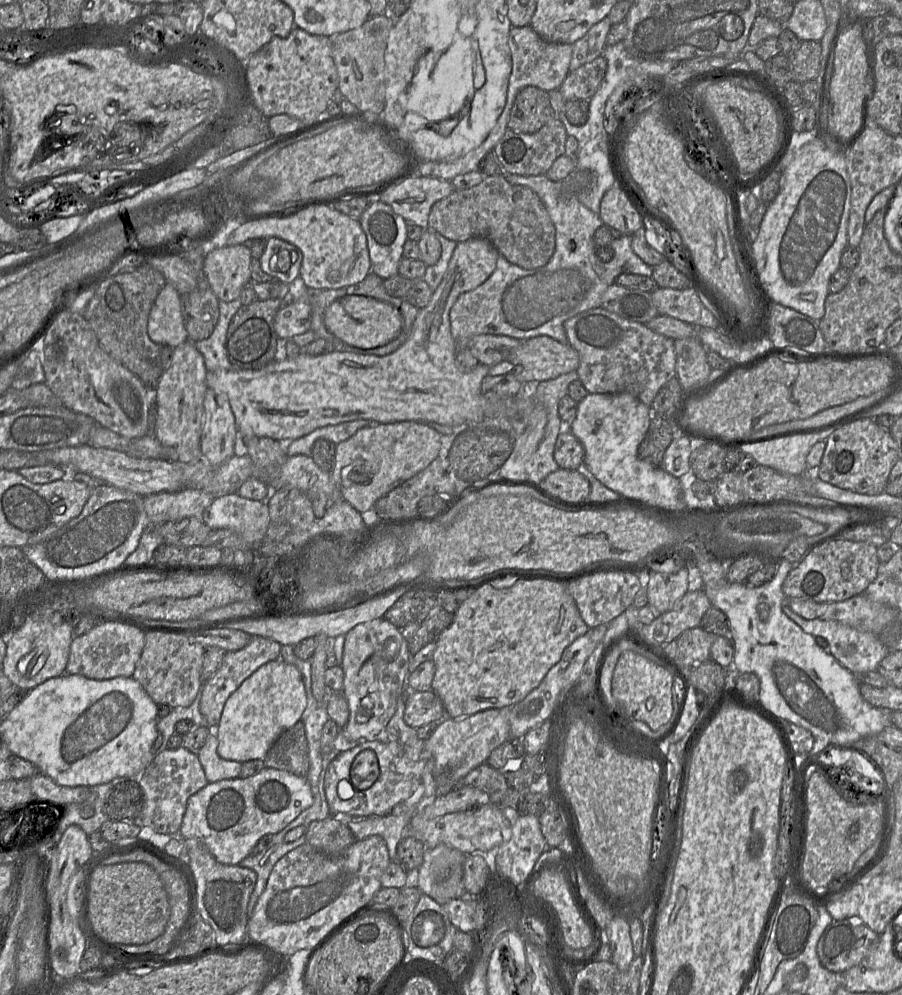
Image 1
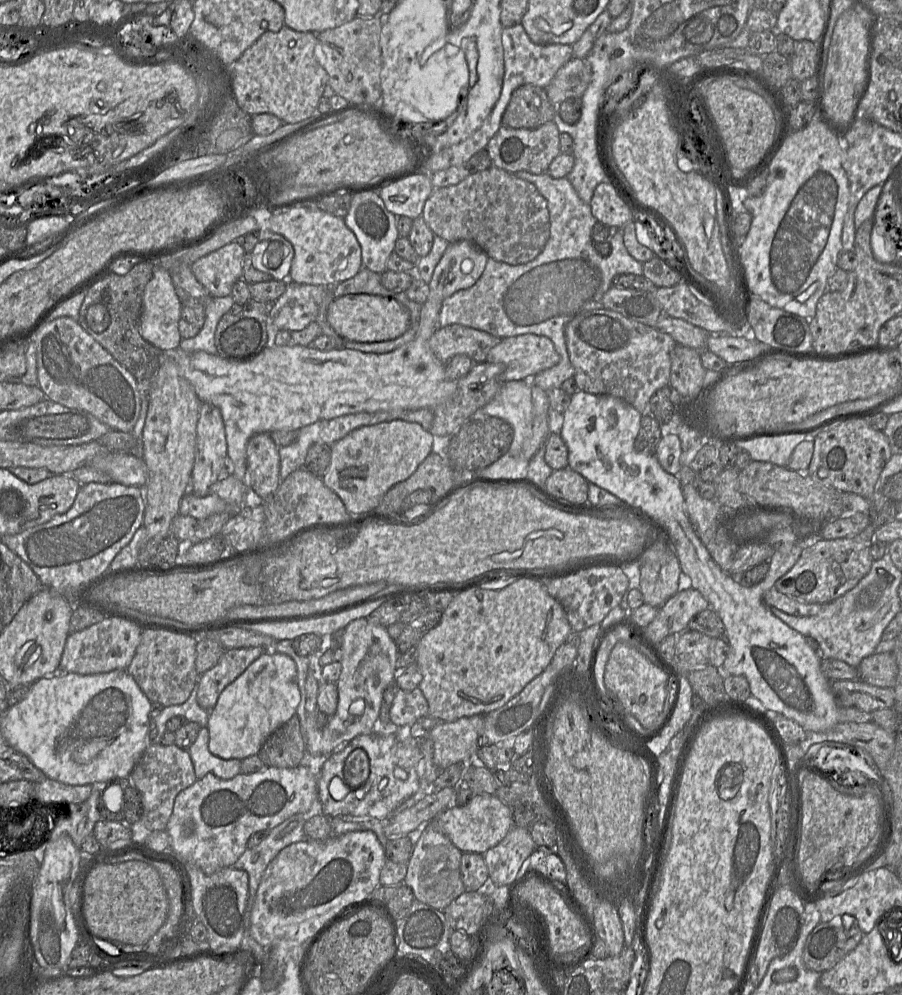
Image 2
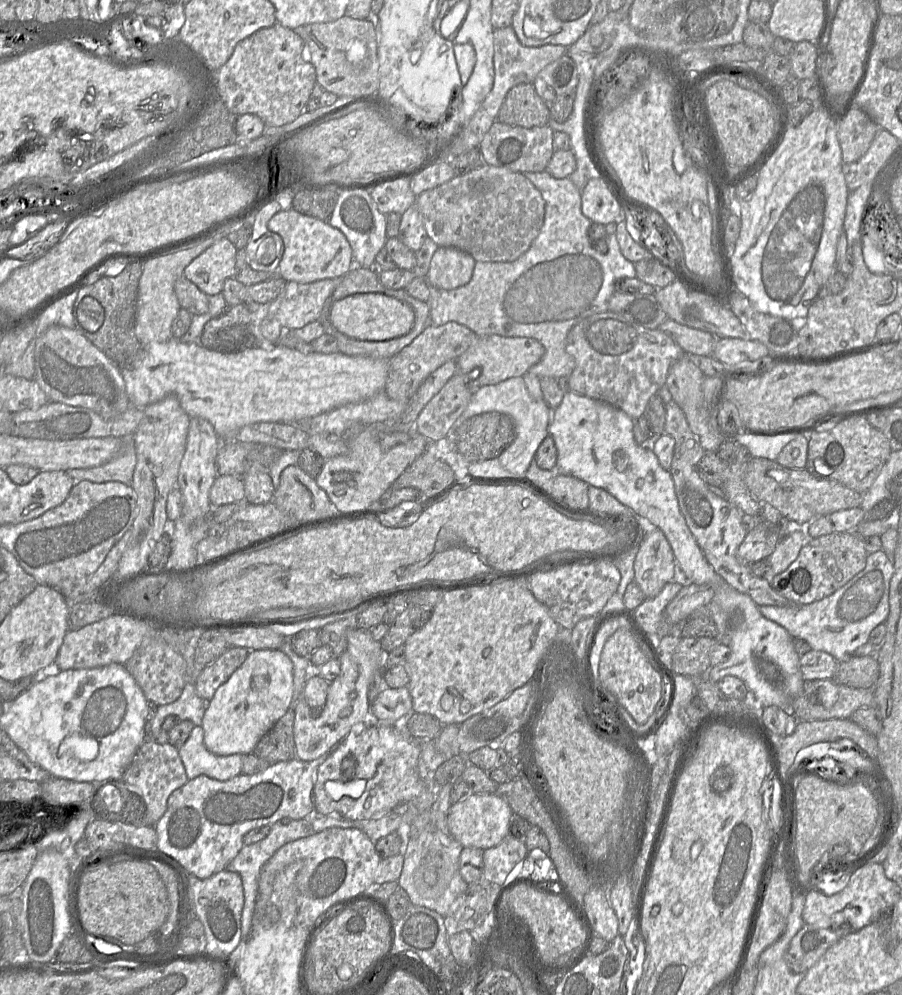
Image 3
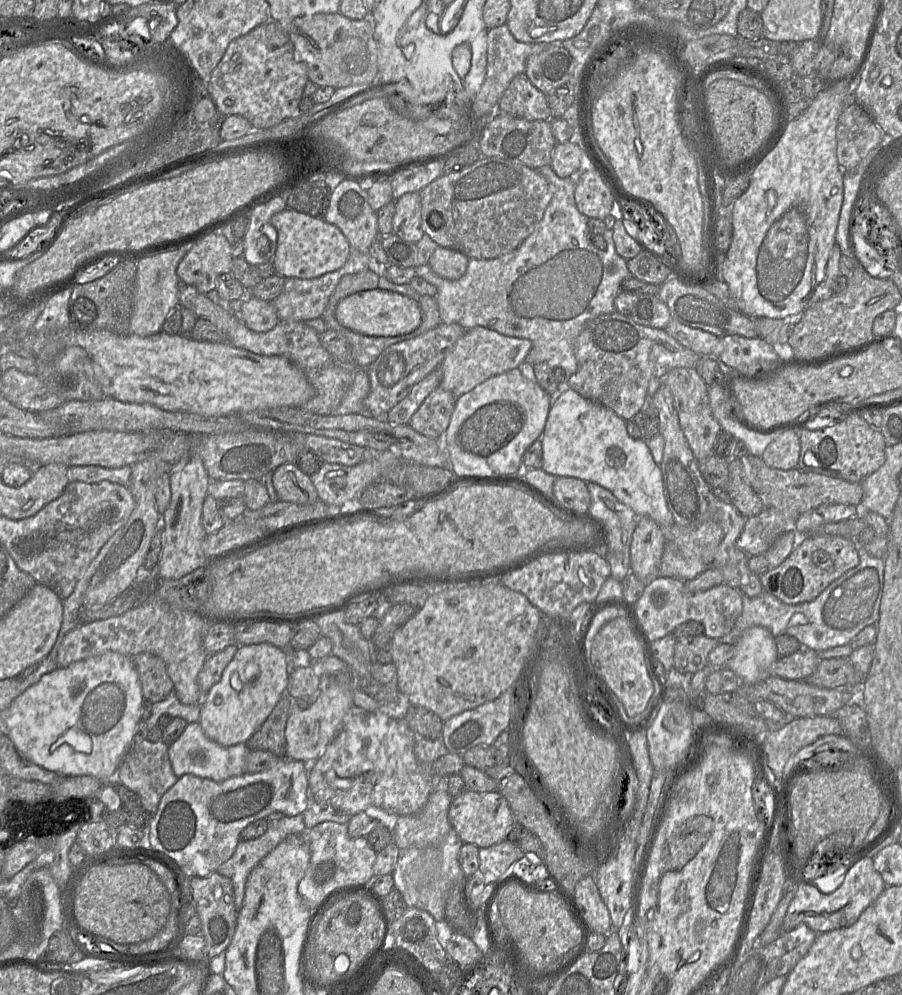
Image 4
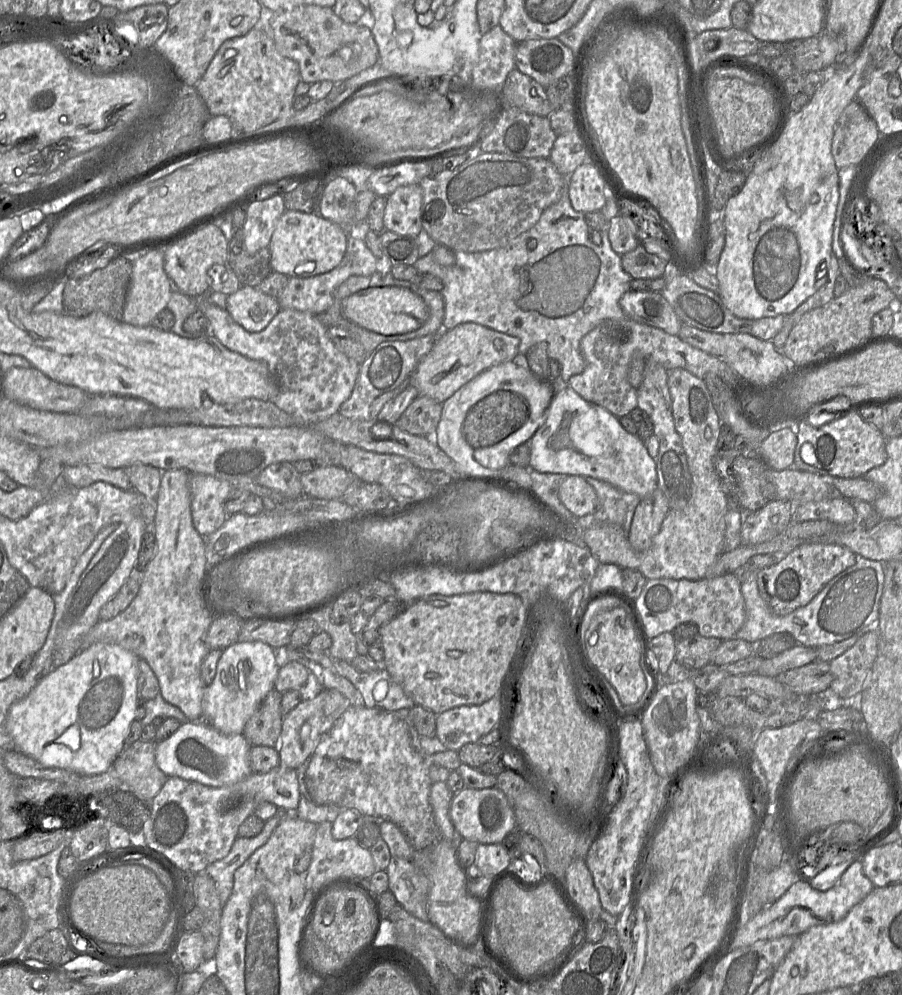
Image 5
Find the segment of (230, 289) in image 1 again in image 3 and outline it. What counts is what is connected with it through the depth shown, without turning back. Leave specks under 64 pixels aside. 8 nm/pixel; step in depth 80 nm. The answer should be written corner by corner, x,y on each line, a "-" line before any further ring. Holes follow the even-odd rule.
221,238
196,257
183,271
183,276
194,283
207,295
219,294
223,290
225,280
235,275
237,248
228,240

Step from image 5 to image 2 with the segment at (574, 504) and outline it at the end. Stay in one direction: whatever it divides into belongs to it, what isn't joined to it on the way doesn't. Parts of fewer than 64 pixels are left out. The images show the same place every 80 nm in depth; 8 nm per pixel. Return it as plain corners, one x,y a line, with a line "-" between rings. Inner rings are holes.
566,467
554,470
543,485
551,494
575,503
588,502
588,481

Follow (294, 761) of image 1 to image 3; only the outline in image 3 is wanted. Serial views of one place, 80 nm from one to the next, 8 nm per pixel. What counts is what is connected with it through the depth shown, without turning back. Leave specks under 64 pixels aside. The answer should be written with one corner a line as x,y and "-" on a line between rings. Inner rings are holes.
288,709
288,711
260,739
253,753
269,764
294,759
294,720
294,710

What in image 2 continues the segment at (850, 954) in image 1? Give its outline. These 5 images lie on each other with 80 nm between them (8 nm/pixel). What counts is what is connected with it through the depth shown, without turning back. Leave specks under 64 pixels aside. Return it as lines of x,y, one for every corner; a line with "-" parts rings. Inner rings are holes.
849,915
821,922
806,939
803,962
809,970
823,973
855,949
864,935

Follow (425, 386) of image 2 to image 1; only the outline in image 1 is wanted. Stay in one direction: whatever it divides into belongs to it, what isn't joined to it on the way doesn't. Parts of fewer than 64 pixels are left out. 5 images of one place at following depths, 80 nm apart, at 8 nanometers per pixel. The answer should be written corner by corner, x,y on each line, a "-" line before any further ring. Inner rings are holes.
474,237
469,240
459,242
453,252
453,255
449,261
447,270
439,284
439,286
433,291
432,297
429,303
419,310
418,315
412,325
412,329
408,339
393,353
385,356
373,356
366,354
358,354
354,352
342,352
332,351
328,354
310,356
301,352
298,356
288,357
282,361
274,360
267,366
258,370
214,370
208,371
206,375
206,383
208,389
215,390
216,392
225,393
228,396
229,403
232,412
235,417
235,423
237,426
237,434
246,443
253,437
269,437
274,440
283,439
297,439
303,437
317,428
335,425
343,422
365,419
373,420
380,424
393,423
401,421
415,421
415,422
436,422
451,427
458,427
463,424
477,424
488,419
511,419
517,417
517,405
516,397
504,400
501,403
490,403
486,397
482,394
481,384
486,377
489,367
483,364
478,364
474,369
470,371
464,371
460,369
456,364
456,354
458,351
458,342
453,338
451,334
449,313
456,302
457,298
470,290
473,290
484,283
494,272
497,264
497,260
500,254
496,247
486,238

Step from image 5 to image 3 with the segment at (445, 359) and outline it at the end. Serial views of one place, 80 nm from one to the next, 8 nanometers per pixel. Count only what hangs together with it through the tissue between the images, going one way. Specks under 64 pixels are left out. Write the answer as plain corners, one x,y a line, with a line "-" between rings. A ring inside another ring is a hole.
500,335
479,337
474,345
456,359
457,373
468,377
469,389
474,394
483,386
498,384
512,377
524,376
540,361
544,353
544,346
533,338

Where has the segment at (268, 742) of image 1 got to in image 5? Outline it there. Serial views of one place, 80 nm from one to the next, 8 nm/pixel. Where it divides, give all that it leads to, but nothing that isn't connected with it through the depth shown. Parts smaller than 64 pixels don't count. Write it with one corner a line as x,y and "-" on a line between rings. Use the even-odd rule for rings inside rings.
237,641
223,649
215,677
202,698
203,720
221,733
242,734
247,721
274,689
279,669
274,648
261,641

